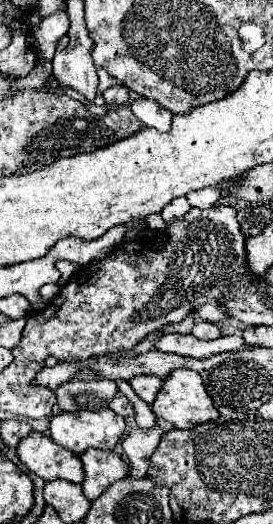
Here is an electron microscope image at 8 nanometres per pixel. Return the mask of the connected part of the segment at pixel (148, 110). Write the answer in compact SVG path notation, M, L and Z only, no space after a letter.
M137 98L131 104L131 112L135 114L135 118L139 118L143 122L143 126L155 128L159 132L171 130L171 112L149 98Z

